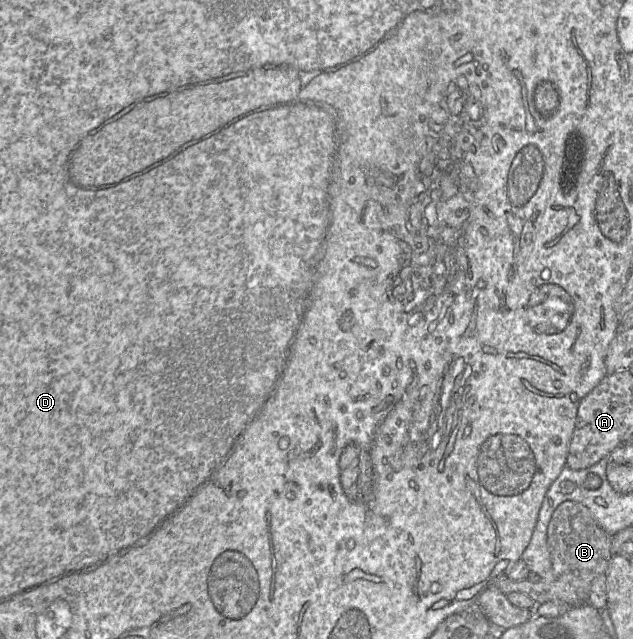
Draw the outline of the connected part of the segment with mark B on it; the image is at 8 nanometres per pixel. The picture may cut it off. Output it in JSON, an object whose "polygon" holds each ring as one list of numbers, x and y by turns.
{"polygon":[[564,501,553,512,547,528,547,544,552,562,549,574,534,583,529,579,514,581,508,577,502,577,492,584,506,596,511,592,521,592,531,597,537,605,551,601,564,606,574,606,588,602,588,596,593,580,606,574,609,562,612,558,612,537,607,533,594,518,591,511,582,503,577,501]]}

